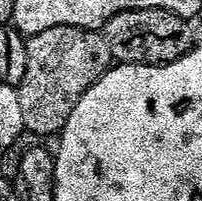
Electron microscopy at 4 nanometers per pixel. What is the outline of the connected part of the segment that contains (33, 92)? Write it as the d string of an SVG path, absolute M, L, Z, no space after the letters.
M55 27L31 36L26 49L26 77L22 77L18 88L25 131L41 137L59 136L66 129L78 101L82 101L113 66L110 45L99 30Z

